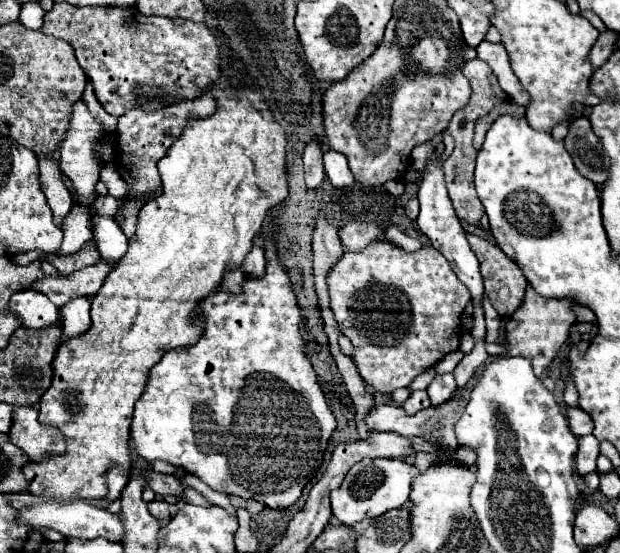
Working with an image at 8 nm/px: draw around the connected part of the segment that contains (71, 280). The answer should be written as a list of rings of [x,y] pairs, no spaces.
[[[103,257],[91,265],[91,267],[85,267],[73,275],[47,275],[45,279],[37,281],[35,287],[37,291],[45,293],[55,305],[63,307],[67,301],[71,301],[73,297],[93,297],[101,283],[105,281],[105,275],[115,267],[115,263],[111,261],[105,261]]]

